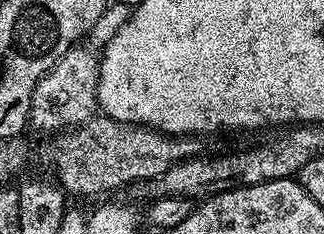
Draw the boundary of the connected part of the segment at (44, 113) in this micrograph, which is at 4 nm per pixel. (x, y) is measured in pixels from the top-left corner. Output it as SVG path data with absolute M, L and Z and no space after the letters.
M76 45L66 51L33 89L30 126L39 131L66 133L96 118L99 106L99 61L100 56L87 45Z

